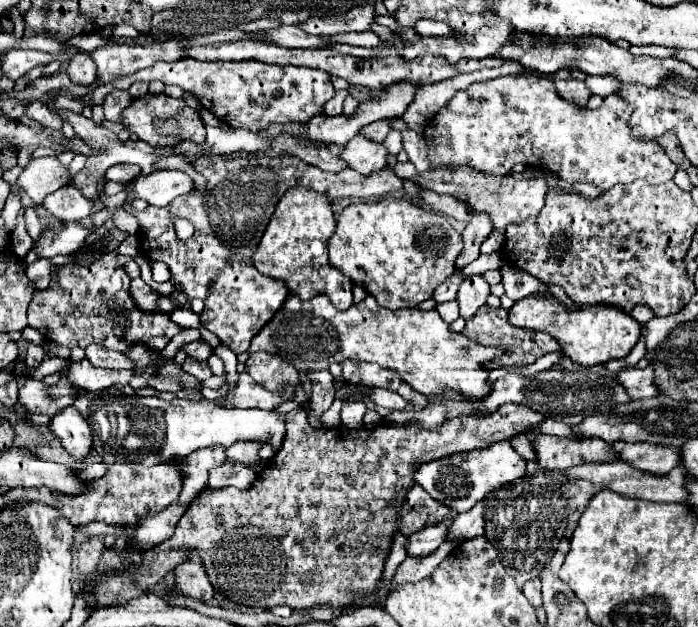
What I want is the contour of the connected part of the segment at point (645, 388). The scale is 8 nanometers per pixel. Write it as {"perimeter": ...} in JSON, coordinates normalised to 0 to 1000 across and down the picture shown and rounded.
{"perimeter":[[[897,587],[885,596],[885,609],[897,619],[903,638],[943,632],[943,616],[937,612],[937,590],[926,587]]]}

